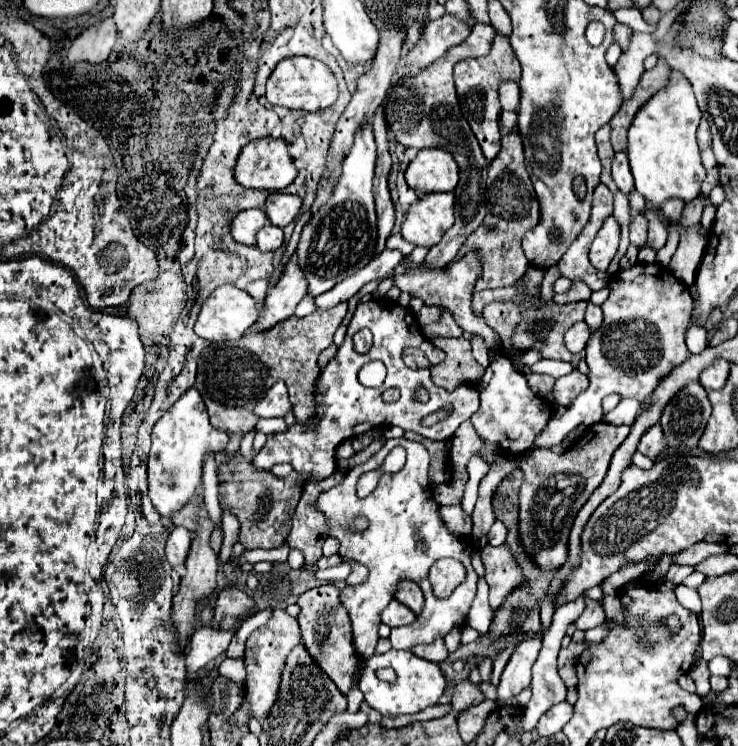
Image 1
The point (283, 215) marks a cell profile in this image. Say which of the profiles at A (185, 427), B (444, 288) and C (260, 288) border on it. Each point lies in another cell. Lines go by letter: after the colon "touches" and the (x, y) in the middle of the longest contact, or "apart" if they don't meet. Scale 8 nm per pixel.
A: apart
B: apart
C: apart

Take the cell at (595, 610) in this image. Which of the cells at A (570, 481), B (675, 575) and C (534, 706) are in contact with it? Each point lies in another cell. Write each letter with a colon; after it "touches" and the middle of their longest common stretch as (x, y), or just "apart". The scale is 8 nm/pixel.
A: apart
B: apart
C: touches (583, 610)

